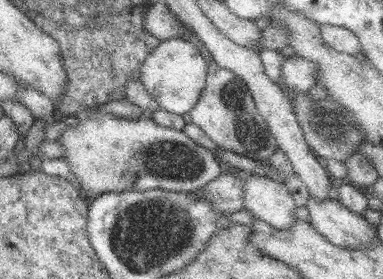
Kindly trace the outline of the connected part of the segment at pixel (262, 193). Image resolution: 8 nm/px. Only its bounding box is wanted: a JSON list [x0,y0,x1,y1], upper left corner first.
[243,174,297,229]

